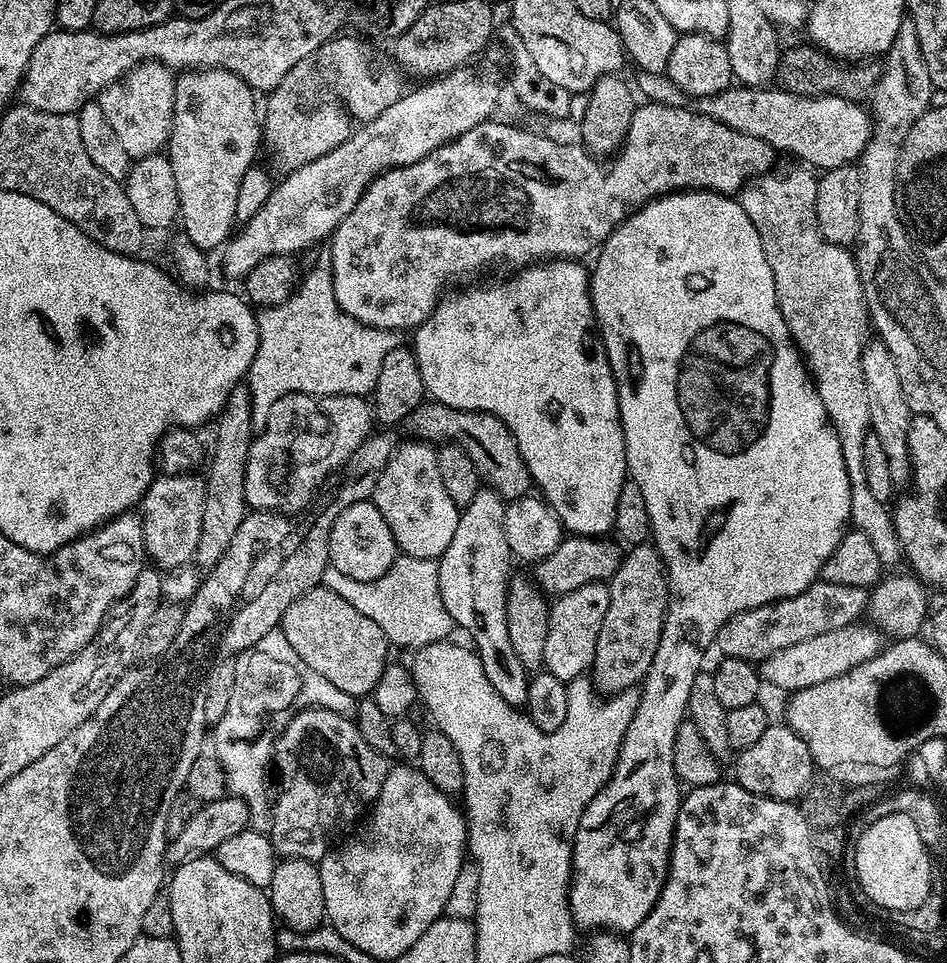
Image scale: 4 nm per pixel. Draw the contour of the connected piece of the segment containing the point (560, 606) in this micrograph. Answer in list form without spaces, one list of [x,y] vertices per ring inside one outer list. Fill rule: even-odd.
[[[604,582],[578,586],[578,590],[570,590],[564,596],[555,597],[548,614],[544,655],[544,668],[554,674],[554,678],[565,682],[577,680],[591,669],[598,646],[598,630],[602,630],[609,606],[608,584]]]

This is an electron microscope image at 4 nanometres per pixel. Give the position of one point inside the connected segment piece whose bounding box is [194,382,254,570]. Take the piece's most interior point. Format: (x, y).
(224, 510)

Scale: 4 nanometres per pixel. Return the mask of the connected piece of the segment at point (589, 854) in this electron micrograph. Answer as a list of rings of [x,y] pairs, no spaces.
[[[691,190],[661,196],[628,215],[603,240],[596,258],[596,269],[593,267],[590,272],[592,309],[616,379],[628,474],[631,483],[642,490],[642,498],[646,498],[646,510],[650,514],[652,527],[650,540],[664,560],[664,571],[668,578],[668,613],[664,619],[660,645],[650,662],[650,670],[642,681],[640,705],[624,735],[612,777],[591,800],[576,831],[572,845],[573,871],[572,884],[568,889],[568,905],[572,907],[573,920],[581,929],[596,928],[592,930],[630,934],[648,917],[667,880],[678,810],[684,797],[682,785],[674,770],[674,738],[677,737],[678,726],[684,723],[688,715],[690,690],[693,689],[695,676],[705,667],[704,655],[707,654],[708,647],[711,649],[715,645],[718,630],[722,630],[722,626],[727,620],[734,618],[734,614],[763,604],[773,604],[776,600],[785,600],[815,584],[822,566],[828,561],[830,554],[834,554],[838,542],[849,527],[852,515],[850,478],[846,472],[838,434],[828,422],[822,398],[812,382],[799,348],[788,333],[776,297],[774,274],[770,270],[770,262],[766,262],[766,250],[762,250],[762,238],[758,238],[758,230],[754,230],[754,222],[750,222],[750,214],[742,210],[739,199],[723,196],[720,192]]]

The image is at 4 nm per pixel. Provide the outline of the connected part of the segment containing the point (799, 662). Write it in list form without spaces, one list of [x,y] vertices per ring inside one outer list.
[[[857,622],[842,626],[842,630],[830,630],[827,634],[806,638],[806,642],[797,642],[795,646],[786,646],[786,650],[778,650],[778,654],[770,654],[770,658],[759,665],[760,675],[765,685],[773,684],[785,694],[791,694],[818,686],[818,682],[830,682],[830,678],[838,678],[854,670],[854,666],[870,662],[870,658],[880,655],[885,644],[880,629],[868,622]]]

